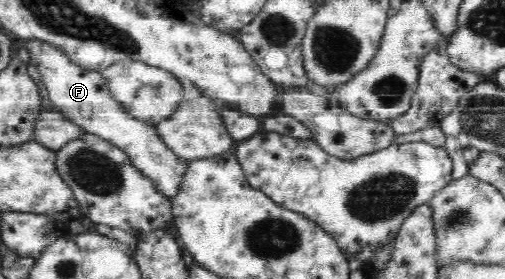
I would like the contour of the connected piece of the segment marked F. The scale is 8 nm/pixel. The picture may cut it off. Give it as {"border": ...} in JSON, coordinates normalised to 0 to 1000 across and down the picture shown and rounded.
{"border":[[[75,140],[50,143],[36,183],[36,208],[55,237],[71,237],[81,258],[109,398],[166,459],[170,480],[194,487],[240,530],[265,588],[311,656],[319,685],[337,710],[345,706],[370,577],[352,566],[329,523],[309,452],[267,427],[248,380],[224,355],[200,258],[156,237],[115,165]]]}

